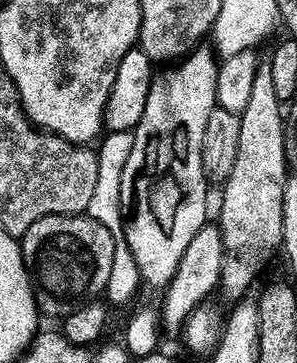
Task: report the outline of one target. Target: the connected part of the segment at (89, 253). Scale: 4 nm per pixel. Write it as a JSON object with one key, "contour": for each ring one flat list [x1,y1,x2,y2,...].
{"contour":[[73,214,70,216,47,216,38,218,30,230,19,237,20,253,24,255,24,264,28,267,28,275,34,285,36,293,36,307,48,316,63,318,69,316,74,308,79,308,95,301,96,296,105,291,110,282,110,270,114,266,114,246,117,237,102,226,94,217,87,214]]}

